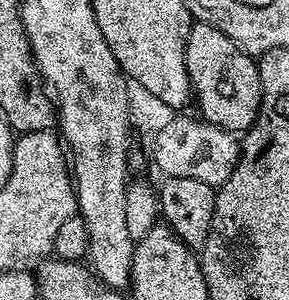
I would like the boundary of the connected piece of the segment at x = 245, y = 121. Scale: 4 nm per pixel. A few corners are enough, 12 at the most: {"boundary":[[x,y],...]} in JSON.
{"boundary":[[218,27],[184,48],[199,116],[243,134],[260,114],[260,66]]}

